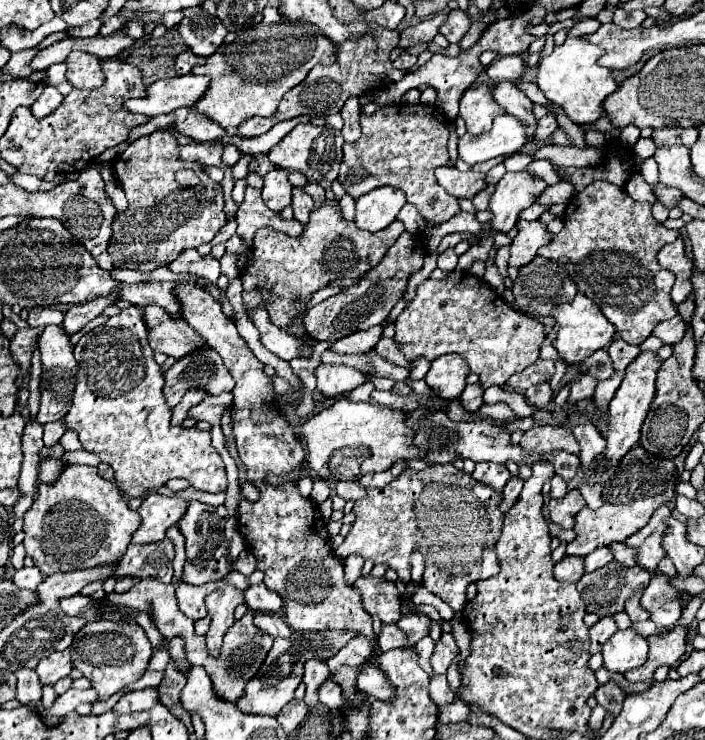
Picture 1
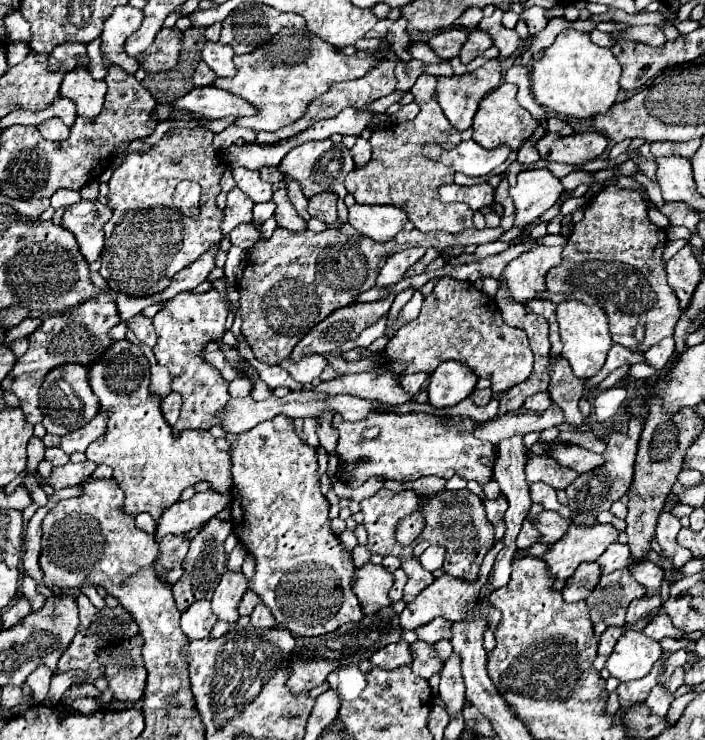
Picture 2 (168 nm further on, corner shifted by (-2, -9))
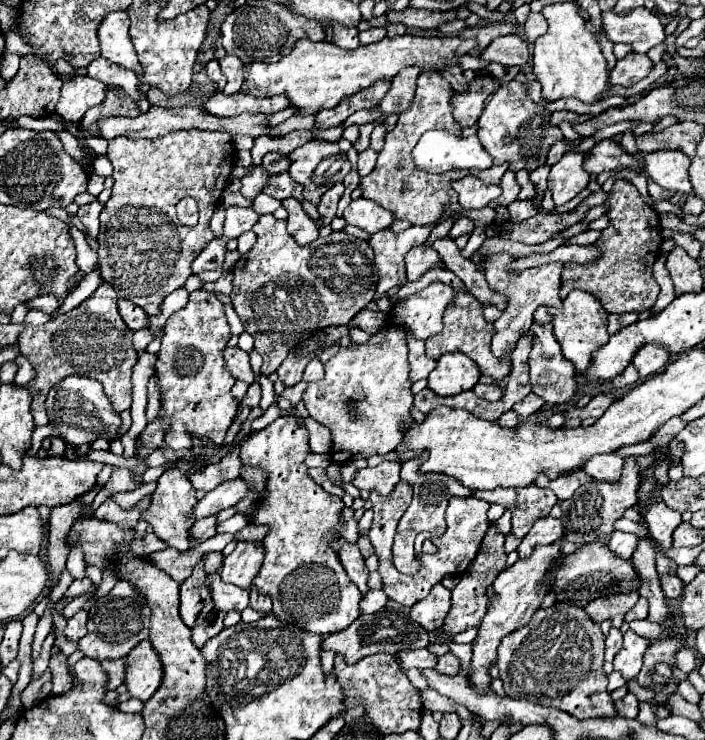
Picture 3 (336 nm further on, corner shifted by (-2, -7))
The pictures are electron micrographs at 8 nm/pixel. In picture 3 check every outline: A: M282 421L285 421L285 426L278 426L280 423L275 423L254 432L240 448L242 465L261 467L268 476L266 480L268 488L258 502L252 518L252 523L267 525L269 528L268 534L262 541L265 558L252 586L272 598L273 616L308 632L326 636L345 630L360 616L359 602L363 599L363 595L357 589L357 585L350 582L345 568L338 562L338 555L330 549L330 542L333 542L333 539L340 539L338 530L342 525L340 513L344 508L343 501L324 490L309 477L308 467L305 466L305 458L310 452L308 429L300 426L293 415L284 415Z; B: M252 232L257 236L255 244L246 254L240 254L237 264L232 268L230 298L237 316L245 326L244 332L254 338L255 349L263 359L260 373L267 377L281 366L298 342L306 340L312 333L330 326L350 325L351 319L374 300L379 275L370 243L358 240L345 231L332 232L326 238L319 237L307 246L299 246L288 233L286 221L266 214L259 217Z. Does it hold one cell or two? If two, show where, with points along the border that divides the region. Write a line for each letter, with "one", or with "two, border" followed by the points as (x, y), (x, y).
A: one
B: one

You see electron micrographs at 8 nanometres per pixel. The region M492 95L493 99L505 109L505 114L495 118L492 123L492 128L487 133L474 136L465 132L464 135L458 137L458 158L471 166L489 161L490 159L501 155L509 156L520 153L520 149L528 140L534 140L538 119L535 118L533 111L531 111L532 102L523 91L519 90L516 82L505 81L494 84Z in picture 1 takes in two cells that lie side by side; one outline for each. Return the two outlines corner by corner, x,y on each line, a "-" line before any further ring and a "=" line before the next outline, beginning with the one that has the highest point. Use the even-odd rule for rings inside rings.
505,81
494,84
492,95
493,99
505,109
508,115
513,115
522,120
523,124
528,125
529,134
527,139
529,141
534,140
538,119
531,111
532,102
523,91
519,90
516,82
=
513,115
497,116
489,132
479,136
465,132
459,136
459,159
469,165
477,165
499,157
514,155
528,142
529,128

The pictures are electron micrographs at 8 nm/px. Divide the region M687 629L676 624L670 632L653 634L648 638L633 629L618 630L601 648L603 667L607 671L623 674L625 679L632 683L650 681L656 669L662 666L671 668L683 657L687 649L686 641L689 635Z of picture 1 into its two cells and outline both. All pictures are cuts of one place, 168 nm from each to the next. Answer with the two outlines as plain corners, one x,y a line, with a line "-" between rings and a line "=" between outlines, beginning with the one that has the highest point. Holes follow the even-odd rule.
676,624
670,632
649,636
647,661
641,667
623,673
625,679
632,683
650,681
659,667
671,668
679,662
687,649
687,629
=
633,629
618,630
604,643
600,653
607,671
623,674
647,661
647,638

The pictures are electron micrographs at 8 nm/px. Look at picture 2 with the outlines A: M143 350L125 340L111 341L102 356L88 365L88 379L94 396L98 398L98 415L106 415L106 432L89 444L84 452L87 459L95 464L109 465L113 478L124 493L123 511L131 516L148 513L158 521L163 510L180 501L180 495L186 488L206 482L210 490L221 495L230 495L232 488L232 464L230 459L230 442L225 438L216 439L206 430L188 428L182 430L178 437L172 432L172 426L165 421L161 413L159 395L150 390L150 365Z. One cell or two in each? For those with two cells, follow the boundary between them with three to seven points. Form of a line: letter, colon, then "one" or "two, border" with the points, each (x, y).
A: one

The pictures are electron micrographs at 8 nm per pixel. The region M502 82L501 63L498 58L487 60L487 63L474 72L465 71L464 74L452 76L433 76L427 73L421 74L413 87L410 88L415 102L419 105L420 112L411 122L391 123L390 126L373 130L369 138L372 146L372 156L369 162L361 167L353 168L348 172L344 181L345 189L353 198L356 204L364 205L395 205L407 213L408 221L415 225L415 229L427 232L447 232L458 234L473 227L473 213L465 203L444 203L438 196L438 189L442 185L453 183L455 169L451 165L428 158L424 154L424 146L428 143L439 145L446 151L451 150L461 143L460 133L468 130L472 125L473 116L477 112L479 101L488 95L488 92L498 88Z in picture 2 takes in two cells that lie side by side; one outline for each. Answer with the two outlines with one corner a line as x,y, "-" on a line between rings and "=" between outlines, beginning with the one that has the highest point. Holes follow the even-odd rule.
498,58
487,60
487,63
474,72
465,71
464,74
452,76
436,77
436,86
434,99
438,102
439,107
451,123
451,125
460,133
468,130
472,125
473,116
477,112
479,101
482,97
488,95
488,92
498,88
502,82
501,63
=
423,73
417,78
410,88
421,110
417,117
411,122
391,123
380,130
373,130
369,138
371,159
364,166
350,170
344,186
353,195
356,204
399,206
407,213
408,221
420,232
458,234
473,227
474,210
465,203
444,203
440,200
438,189
454,182
455,169
424,154
424,146
428,143
434,143
448,151
462,141
460,132
447,120
443,109
434,99
435,86
436,76

